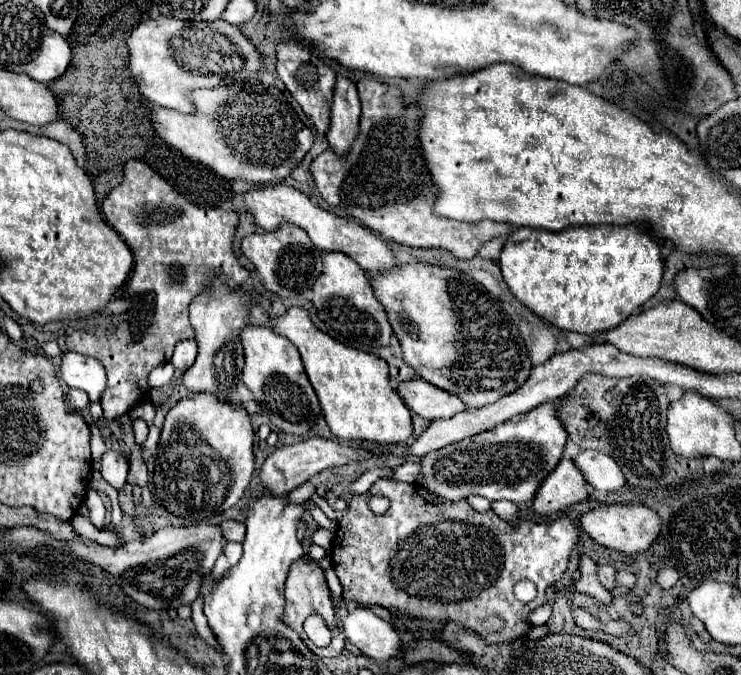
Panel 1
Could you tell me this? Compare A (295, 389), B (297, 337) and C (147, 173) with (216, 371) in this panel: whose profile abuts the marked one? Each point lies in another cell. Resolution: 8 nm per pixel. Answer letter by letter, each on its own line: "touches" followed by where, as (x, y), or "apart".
A: touches (243, 366)
B: apart
C: touches (204, 291)

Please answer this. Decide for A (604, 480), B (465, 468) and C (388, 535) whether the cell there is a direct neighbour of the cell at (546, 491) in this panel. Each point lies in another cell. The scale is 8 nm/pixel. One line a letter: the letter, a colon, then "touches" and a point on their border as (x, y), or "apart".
A: touches (581, 474)
B: touches (545, 478)
C: touches (570, 507)

